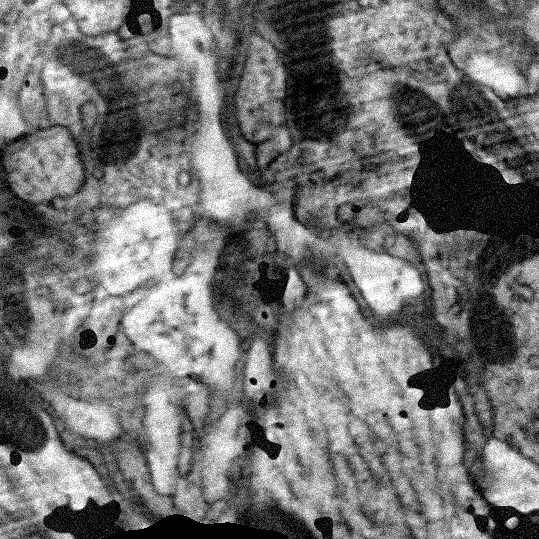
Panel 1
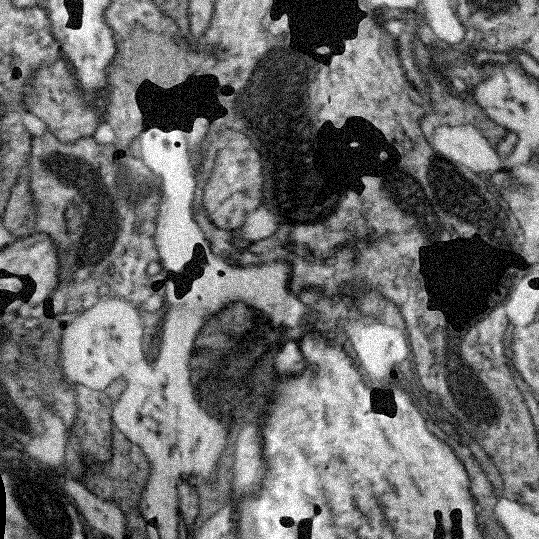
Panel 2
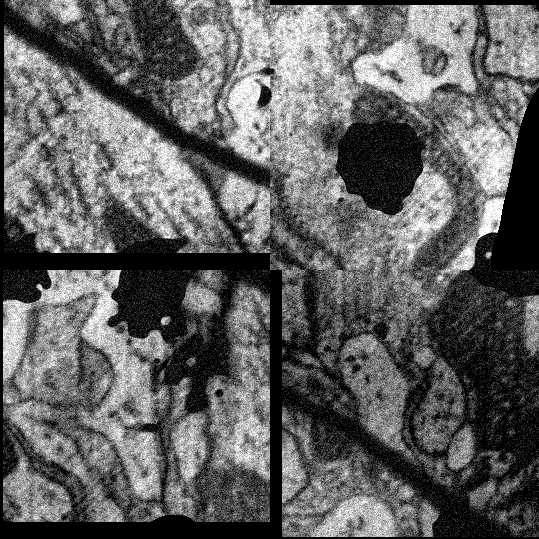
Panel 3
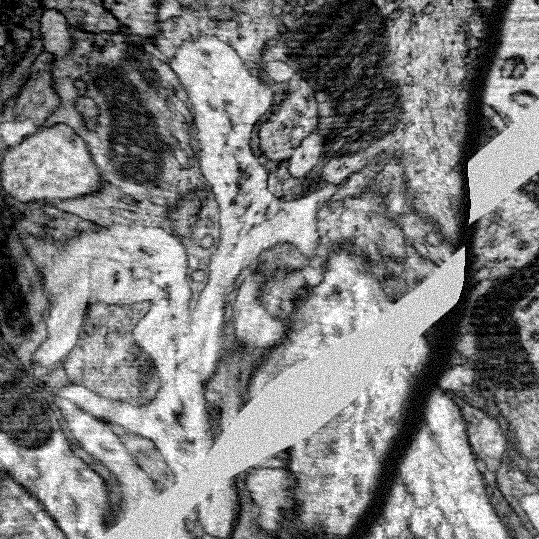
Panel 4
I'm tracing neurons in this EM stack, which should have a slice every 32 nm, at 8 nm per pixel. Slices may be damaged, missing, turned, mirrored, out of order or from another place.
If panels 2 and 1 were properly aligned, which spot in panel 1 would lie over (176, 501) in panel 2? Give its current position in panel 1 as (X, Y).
(181, 399)

